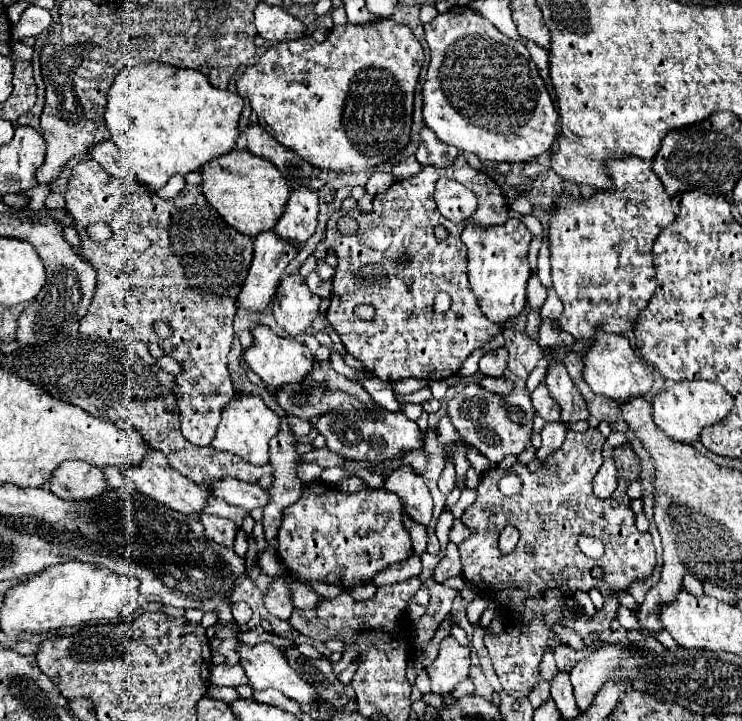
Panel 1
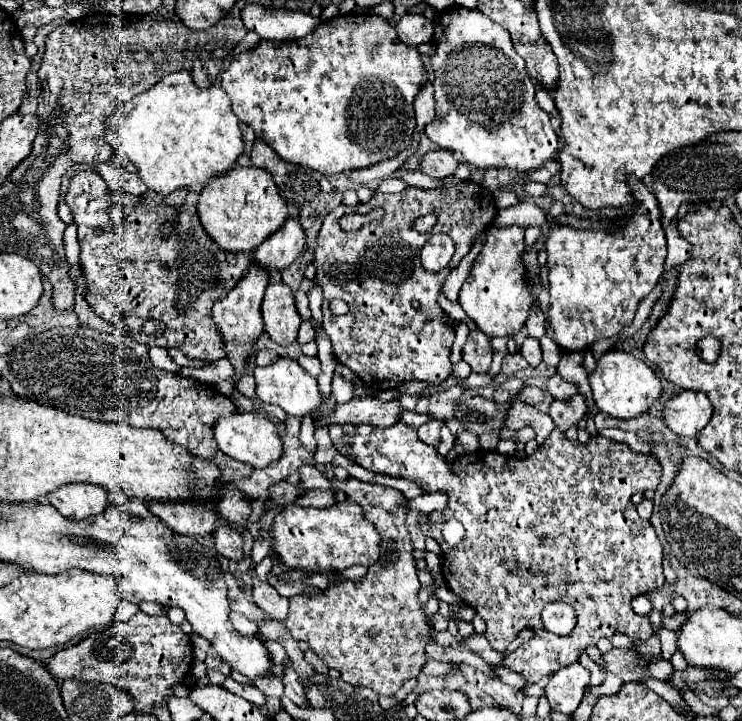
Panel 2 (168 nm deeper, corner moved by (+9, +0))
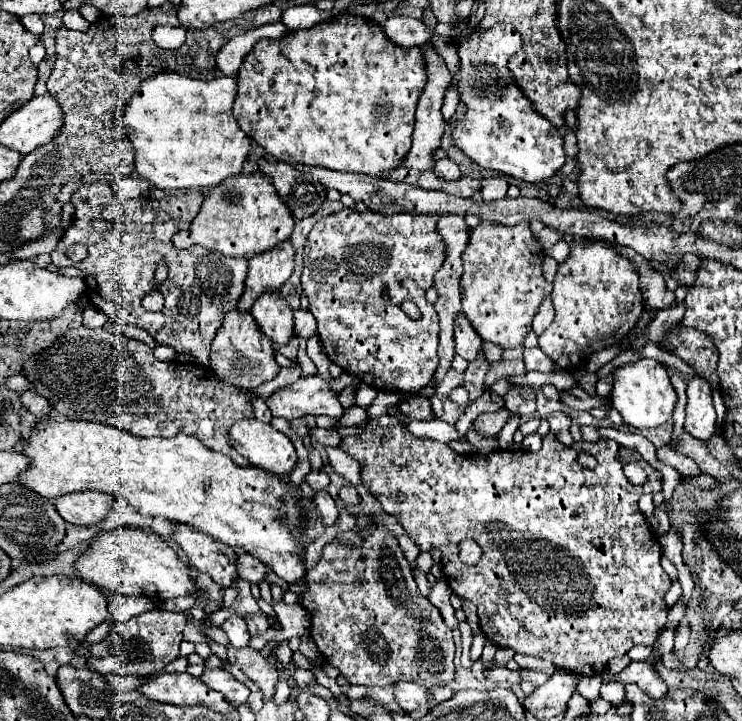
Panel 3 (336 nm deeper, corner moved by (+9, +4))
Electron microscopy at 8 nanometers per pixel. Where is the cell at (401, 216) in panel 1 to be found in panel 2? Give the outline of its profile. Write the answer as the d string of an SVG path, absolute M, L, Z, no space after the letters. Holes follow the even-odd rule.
M453 175L441 179L441 189L417 189L417 187L407 187L401 193L395 195L381 195L375 193L369 203L359 203L353 207L353 213L367 215L373 207L383 207L385 217L381 221L371 221L365 223L359 231L345 233L339 227L333 227L333 213L329 213L323 221L323 227L317 237L317 247L315 247L315 267L317 267L317 281L323 287L325 299L323 299L323 329L329 335L333 343L333 353L335 359L343 365L347 365L365 385L377 389L377 391L387 391L395 389L403 381L419 379L419 381L429 381L429 383L441 383L447 379L451 373L451 345L455 341L455 329L451 323L443 319L443 309L439 307L437 299L441 295L441 287L445 277L453 267L459 265L459 261L471 251L473 241L493 225L499 209L495 207L491 191L487 191L483 185L471 183L471 181L461 181ZM419 215L435 215L437 223L431 231L427 233L417 233L411 229L413 219ZM445 231L451 235L455 241L455 255L449 261L445 269L439 273L427 271L419 259L419 251L427 243L427 239L433 233ZM333 299L343 299L349 305L349 313L345 315L333 315L329 309L329 303ZM419 301L419 307L415 309L411 303Z

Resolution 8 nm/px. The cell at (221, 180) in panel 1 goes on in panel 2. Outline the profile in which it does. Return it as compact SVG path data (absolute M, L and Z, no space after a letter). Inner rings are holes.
M233 167L229 173L213 177L213 181L199 193L197 213L213 241L231 253L253 251L289 217L287 205L281 199L273 177L257 167Z

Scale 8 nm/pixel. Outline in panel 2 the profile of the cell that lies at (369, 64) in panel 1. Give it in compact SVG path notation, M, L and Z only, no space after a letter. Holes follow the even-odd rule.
M359 13L357 21L347 15L339 15L329 21L321 21L321 25L317 25L317 29L313 33L309 33L309 37L303 37L301 41L265 41L265 39L261 39L255 49L237 55L233 59L233 63L229 65L229 69L225 69L221 73L221 89L225 89L225 93L231 97L231 107L233 107L233 113L239 117L239 121L253 127L255 137L265 141L283 161L307 165L307 167L323 173L325 177L335 175L335 173L353 171L353 169L371 167L379 161L393 159L401 151L405 151L411 145L411 137L415 131L413 101L425 81L427 81L427 75L423 73L423 63L419 59L419 51L415 47L405 45L397 37L395 27L385 17L379 17L373 13Z

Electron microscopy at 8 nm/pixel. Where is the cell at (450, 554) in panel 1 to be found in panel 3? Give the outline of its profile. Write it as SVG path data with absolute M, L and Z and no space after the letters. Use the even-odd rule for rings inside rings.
M357 517L357 525L367 531L367 539L361 549L329 543L315 567L307 573L307 591L299 597L299 603L311 613L311 637L317 643L321 655L329 665L337 667L351 685L385 687L385 681L413 681L425 685L445 685L455 679L455 643L453 631L445 625L439 609L421 597L411 573L411 565L403 557L397 537L385 529L371 527L369 517Z

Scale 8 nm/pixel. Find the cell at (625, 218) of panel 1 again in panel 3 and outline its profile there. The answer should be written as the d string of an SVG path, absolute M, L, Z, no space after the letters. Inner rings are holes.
M579 241L571 243L571 257L563 261L557 269L551 299L557 313L553 323L539 337L539 347L553 359L555 365L559 365L565 371L575 369L593 353L621 343L635 327L639 315L645 309L639 291L639 275L635 267L627 259L619 257L609 243L591 243L591 245L583 245Z

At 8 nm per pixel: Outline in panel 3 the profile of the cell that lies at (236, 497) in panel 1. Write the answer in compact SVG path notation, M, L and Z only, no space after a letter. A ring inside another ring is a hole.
M319 469L319 471L311 471L311 473L305 477L305 481L313 487L313 491L321 491L321 489L327 489L327 485L329 485L329 475Z

